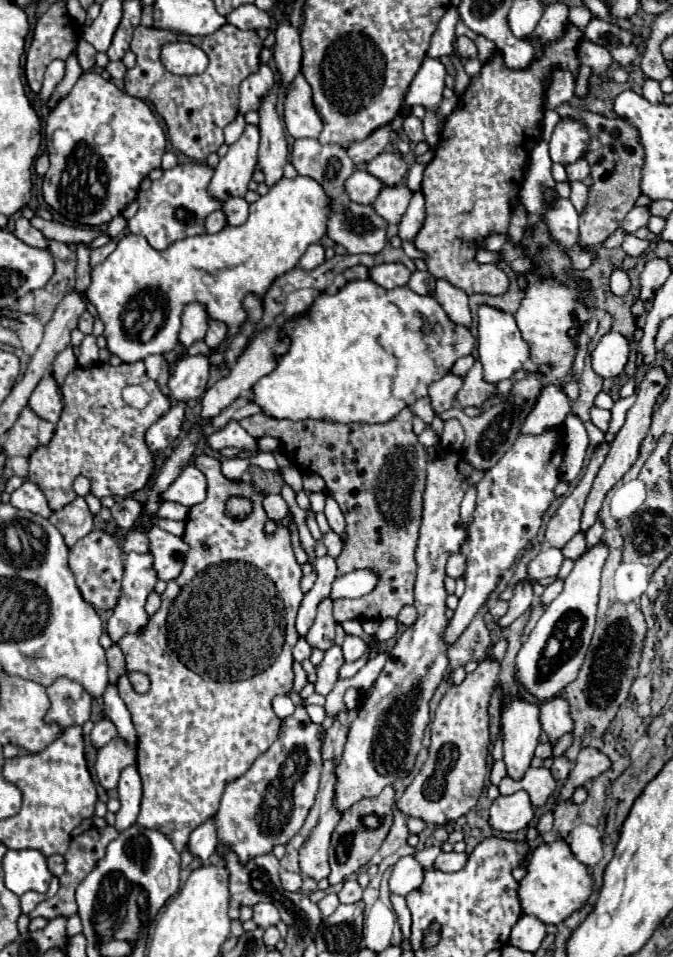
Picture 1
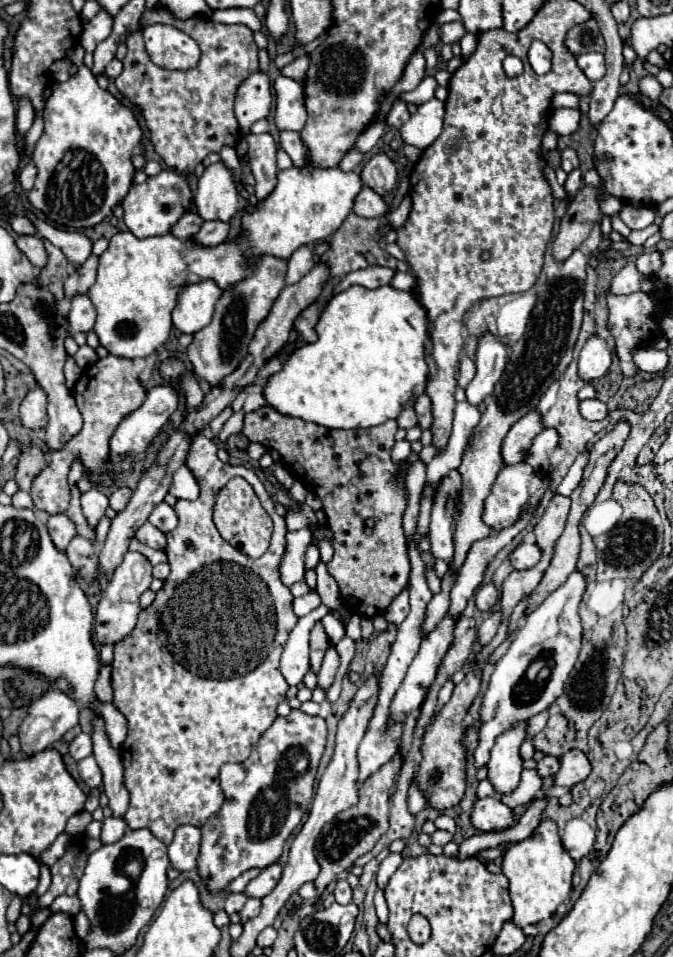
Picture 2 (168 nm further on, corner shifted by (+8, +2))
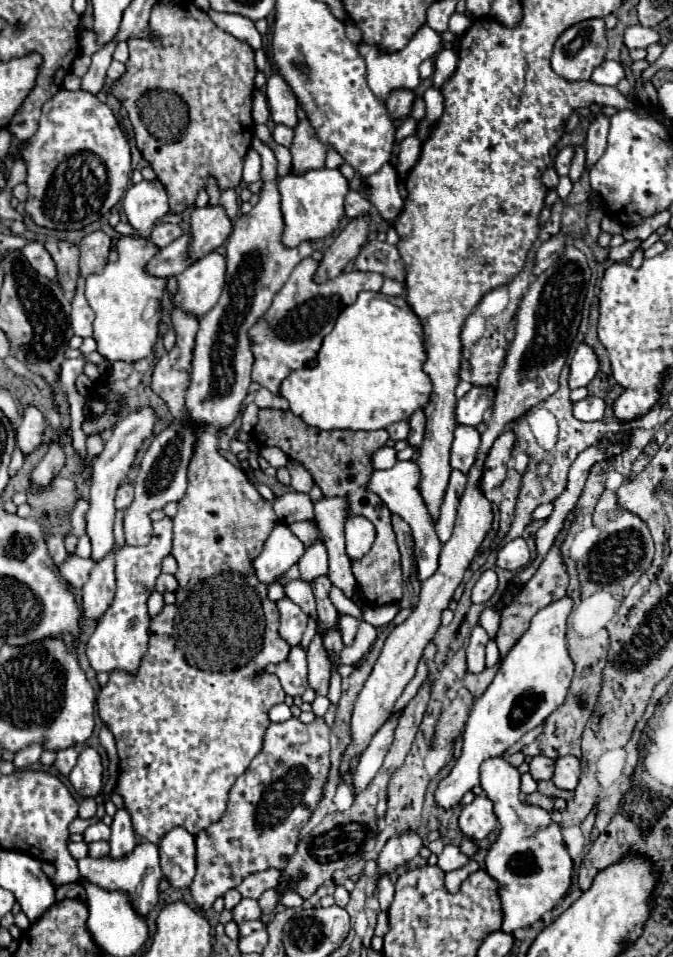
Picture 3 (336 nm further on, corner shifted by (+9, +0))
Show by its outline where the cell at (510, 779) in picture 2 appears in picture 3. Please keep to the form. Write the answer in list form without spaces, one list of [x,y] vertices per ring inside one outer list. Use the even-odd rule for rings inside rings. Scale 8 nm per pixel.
[[[503,756],[485,760],[481,766],[481,788],[487,794],[487,798],[493,802],[493,814],[499,822],[499,834],[495,842],[491,844],[487,856],[485,856],[485,870],[491,878],[497,880],[497,892],[501,900],[501,912],[503,912],[503,932],[515,932],[519,928],[531,926],[537,920],[543,918],[545,912],[549,912],[569,890],[571,886],[571,874],[573,874],[573,860],[569,852],[565,850],[565,842],[561,836],[561,826],[551,818],[551,814],[539,806],[531,806],[521,798],[519,792],[519,772],[507,764]]]

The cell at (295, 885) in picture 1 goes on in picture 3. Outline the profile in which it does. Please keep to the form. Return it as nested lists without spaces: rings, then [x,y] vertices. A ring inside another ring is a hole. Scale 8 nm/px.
[[[267,870],[267,872],[255,872],[243,878],[243,882],[237,886],[241,896],[245,898],[259,898],[265,890],[275,888],[279,882],[279,870]]]

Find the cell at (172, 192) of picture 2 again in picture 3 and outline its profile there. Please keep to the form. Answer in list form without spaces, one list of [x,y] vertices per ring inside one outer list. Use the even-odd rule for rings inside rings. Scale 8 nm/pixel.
[[[143,180],[127,188],[123,198],[123,210],[129,218],[129,224],[143,238],[147,238],[157,220],[169,214],[169,196],[159,180]]]

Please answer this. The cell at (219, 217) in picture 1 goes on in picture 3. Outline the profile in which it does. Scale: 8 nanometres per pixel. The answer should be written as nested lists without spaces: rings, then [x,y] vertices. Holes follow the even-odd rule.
[[[157,224],[151,234],[149,234],[149,242],[155,244],[157,248],[165,248],[167,244],[171,244],[173,240],[177,240],[183,234],[183,228],[179,224]]]

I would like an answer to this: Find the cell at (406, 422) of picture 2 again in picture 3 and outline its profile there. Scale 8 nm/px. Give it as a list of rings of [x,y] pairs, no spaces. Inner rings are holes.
[[[395,422],[391,426],[387,426],[387,432],[389,432],[389,438],[391,440],[405,440],[407,438],[407,432],[409,432],[409,424],[407,422]]]

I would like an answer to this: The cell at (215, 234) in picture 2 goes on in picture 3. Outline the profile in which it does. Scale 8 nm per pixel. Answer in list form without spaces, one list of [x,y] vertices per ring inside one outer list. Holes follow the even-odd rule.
[[[183,234],[181,238],[173,240],[167,248],[161,248],[145,266],[147,274],[155,278],[167,278],[167,276],[177,276],[187,268],[191,262],[187,258],[187,248],[189,248],[189,234]]]

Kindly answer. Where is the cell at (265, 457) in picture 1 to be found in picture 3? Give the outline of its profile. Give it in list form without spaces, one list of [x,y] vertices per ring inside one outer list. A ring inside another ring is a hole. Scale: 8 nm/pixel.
[[[333,588],[333,590],[331,590],[331,602],[335,604],[335,608],[337,608],[341,614],[349,614],[349,616],[361,618],[359,606],[355,606],[339,588]]]

